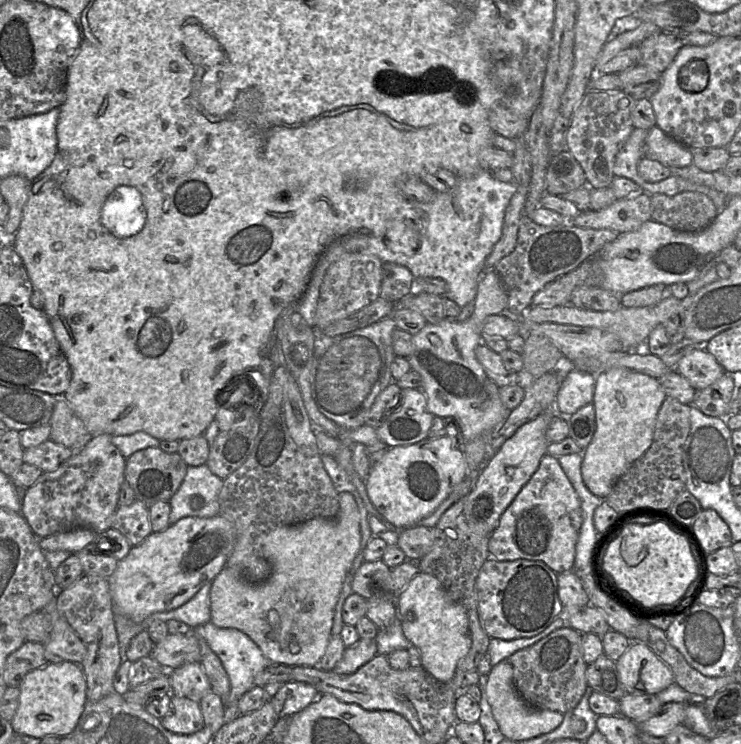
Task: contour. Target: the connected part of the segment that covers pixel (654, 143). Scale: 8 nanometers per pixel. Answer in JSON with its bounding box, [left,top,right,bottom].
[644,125,693,168]

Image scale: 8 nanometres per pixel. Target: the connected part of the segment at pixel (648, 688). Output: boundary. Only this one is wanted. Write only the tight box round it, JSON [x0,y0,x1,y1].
[616,642,675,695]

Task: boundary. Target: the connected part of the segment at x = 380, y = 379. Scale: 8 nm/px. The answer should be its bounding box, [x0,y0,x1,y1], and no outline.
[310,317,396,430]

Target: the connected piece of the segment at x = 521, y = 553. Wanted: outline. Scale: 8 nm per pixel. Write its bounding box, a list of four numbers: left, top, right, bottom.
[488,454,582,574]

